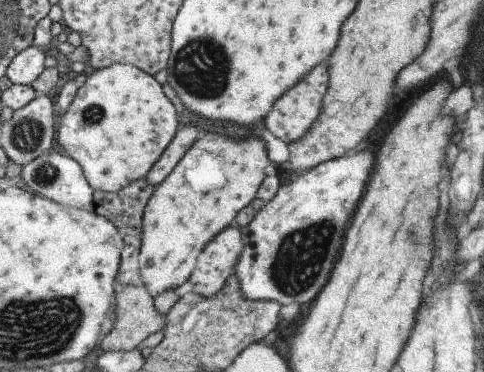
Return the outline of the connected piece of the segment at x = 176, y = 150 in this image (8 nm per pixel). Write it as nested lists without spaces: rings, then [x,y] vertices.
[[[183,124],[181,128],[177,128],[177,136],[173,136],[173,144],[169,144],[169,152],[165,152],[161,160],[157,160],[157,168],[153,168],[149,176],[145,176],[145,182],[157,188],[165,180],[165,176],[175,168],[175,164],[183,158],[183,154],[187,152],[187,148],[193,144],[195,138],[197,138],[197,128],[193,128],[191,124]]]

